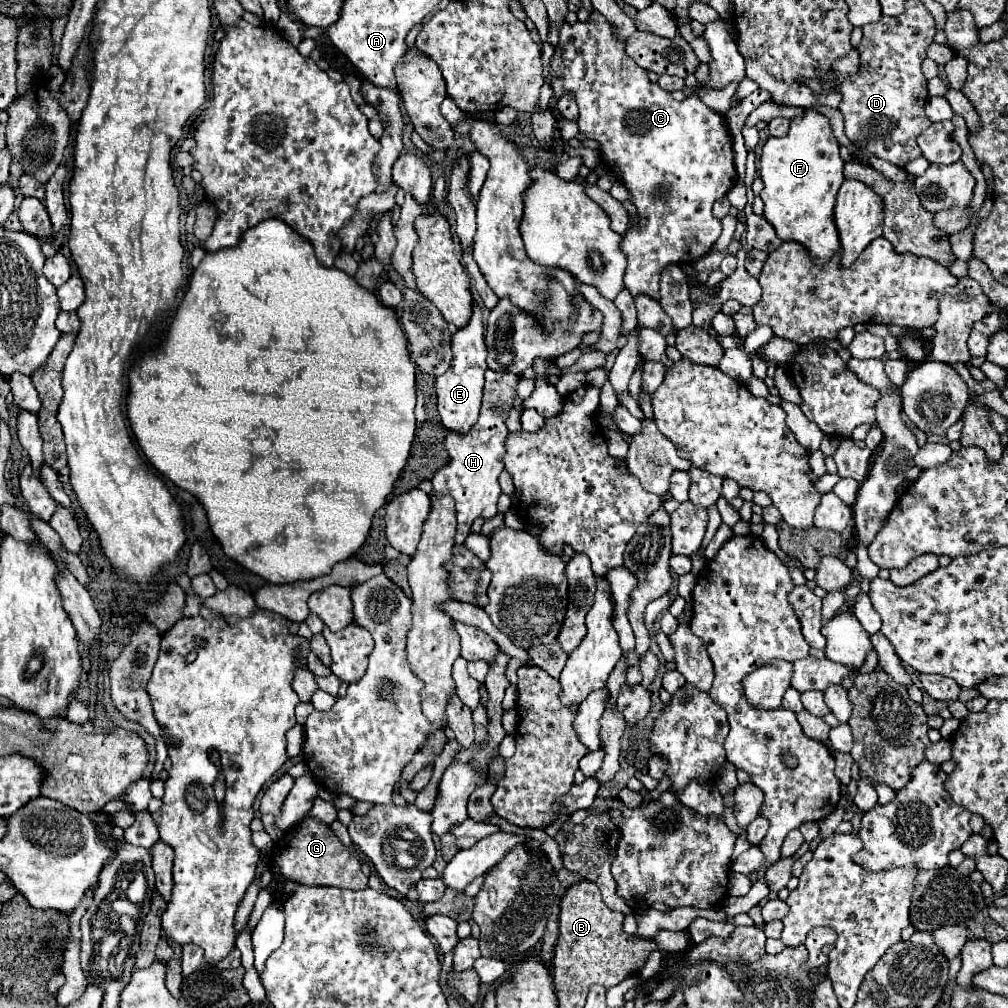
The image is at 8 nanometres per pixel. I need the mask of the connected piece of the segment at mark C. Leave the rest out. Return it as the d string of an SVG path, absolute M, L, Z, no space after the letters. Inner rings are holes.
M597 10L591 12L589 20L587 22L575 22L575 24L569 24L565 22L561 28L559 28L559 48L561 48L561 54L553 54L551 58L551 80L549 80L549 86L553 90L551 94L551 100L557 102L563 94L571 92L577 100L577 106L579 106L579 132L585 134L587 138L595 140L599 144L599 158L605 166L609 166L613 170L613 174L617 176L619 182L623 182L623 186L627 188L629 192L629 200L635 204L637 208L637 216L639 216L639 222L637 226L633 228L633 234L625 234L623 238L623 252L627 254L627 270L625 270L625 288L631 292L633 298L645 294L653 300L659 300L659 278L661 278L661 272L665 266L669 264L677 264L677 266L683 266L683 264L693 264L697 262L701 256L709 254L709 250L713 248L713 244L717 242L719 238L722 226L719 220L711 214L711 206L715 200L723 198L731 188L733 184L737 182L737 172L735 172L735 164L733 164L733 142L729 138L729 132L727 132L727 126L725 126L725 118L721 114L717 114L715 110L707 108L699 96L693 92L689 94L683 102L677 102L673 100L671 94L667 94L659 84L653 84L647 80L647 72L641 70L627 54L625 54L625 40L621 40L615 32L615 26Z

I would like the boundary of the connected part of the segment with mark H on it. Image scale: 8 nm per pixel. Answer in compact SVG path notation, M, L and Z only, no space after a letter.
M487 370L485 372L485 388L483 388L483 404L481 404L481 414L479 420L475 422L475 426L469 430L469 434L461 436L457 432L449 432L445 438L445 450L449 454L449 462L447 466L443 466L441 470L435 472L435 476L431 478L433 484L433 492L435 494L451 494L455 500L455 510L457 510L457 536L455 536L455 544L463 544L469 528L473 524L475 518L493 518L497 514L497 498L501 494L497 476L503 472L503 456L505 456L505 436L507 436L507 426L505 426L505 418L513 406L513 398L517 396L515 388L517 388L519 378L513 374L501 374L501 372L493 372Z

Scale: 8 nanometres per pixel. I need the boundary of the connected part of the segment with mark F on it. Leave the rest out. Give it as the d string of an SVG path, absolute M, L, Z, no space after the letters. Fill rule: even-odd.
M805 108L803 116L791 120L789 134L783 138L769 138L763 146L761 160L759 160L759 176L763 180L761 200L763 200L763 218L775 228L777 236L783 242L799 242L809 252L811 260L817 264L829 262L829 258L841 248L841 242L837 242L837 230L833 222L833 206L839 186L843 184L843 160L839 156L839 144L833 136L833 128L829 124L829 118L821 114L815 108Z

